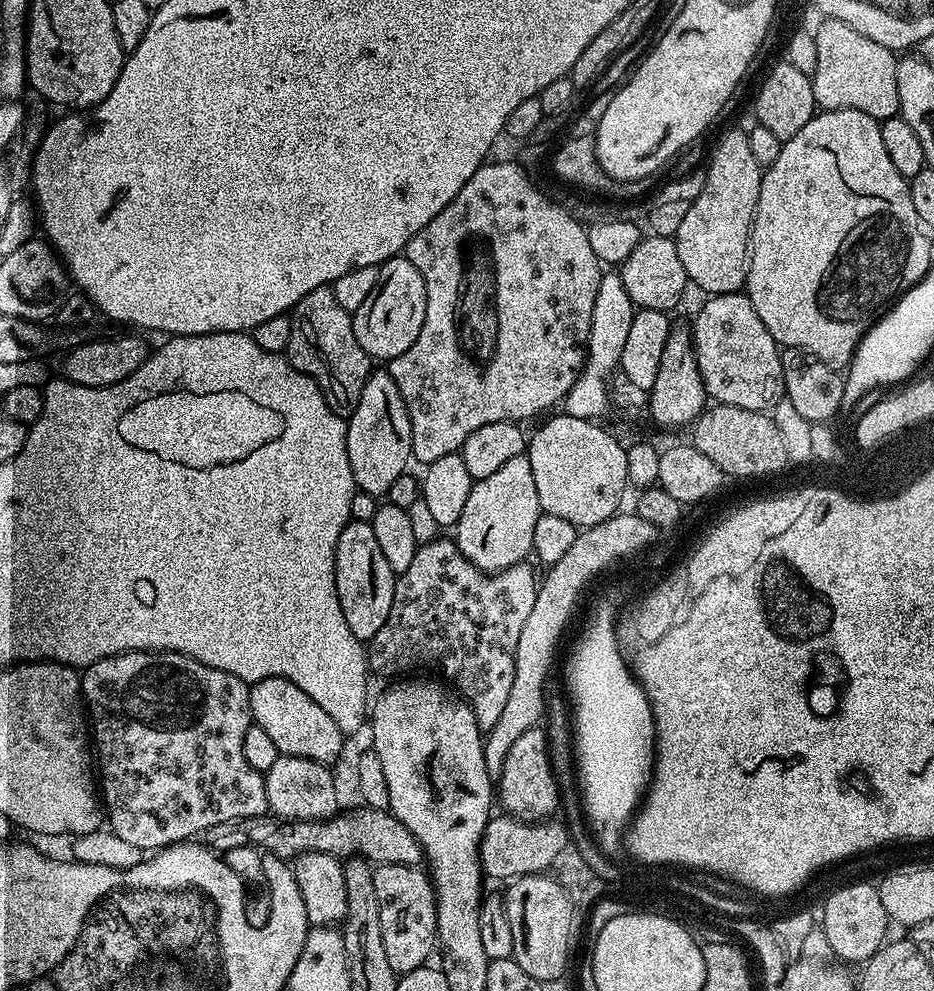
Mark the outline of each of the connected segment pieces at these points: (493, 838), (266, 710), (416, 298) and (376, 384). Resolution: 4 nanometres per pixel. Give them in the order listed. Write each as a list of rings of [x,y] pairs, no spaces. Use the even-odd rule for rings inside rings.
[[[507,814],[493,815],[480,839],[480,867],[483,875],[512,882],[521,876],[547,873],[570,844],[567,830],[560,824],[552,823],[556,822],[528,824],[525,820],[515,820]]]
[[[262,678],[248,689],[252,723],[270,734],[271,741],[277,746],[281,756],[310,758],[319,764],[331,765],[339,758],[345,735],[334,726],[330,714],[310,698],[294,682],[286,678]]]
[[[407,255],[392,256],[378,267],[378,282],[374,282],[374,290],[370,290],[370,298],[358,306],[352,317],[354,338],[358,338],[358,346],[366,350],[373,361],[387,362],[398,358],[418,338],[418,330],[422,330],[422,322],[426,318],[426,286],[422,282],[422,274],[414,270]]]
[[[376,370],[369,376],[366,386],[363,387],[362,396],[359,398],[358,406],[355,407],[355,412],[348,417],[347,428],[347,458],[350,461],[353,485],[361,492],[368,493],[377,498],[385,497],[390,486],[394,484],[396,478],[402,476],[407,471],[407,464],[410,464],[412,457],[412,443],[410,442],[410,420],[409,414],[406,412],[405,402],[402,401],[402,394],[398,391],[397,383],[394,382],[391,375],[386,370]]]

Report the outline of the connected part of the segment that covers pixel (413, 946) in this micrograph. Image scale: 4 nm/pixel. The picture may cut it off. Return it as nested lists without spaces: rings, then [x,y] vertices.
[[[382,864],[374,871],[374,894],[378,894],[378,918],[382,922],[382,946],[386,946],[386,959],[389,960],[390,966],[398,974],[403,974],[414,970],[415,968],[425,967],[429,963],[428,955],[434,952],[438,941],[436,938],[436,893],[432,890],[432,882],[427,871],[411,864]]]

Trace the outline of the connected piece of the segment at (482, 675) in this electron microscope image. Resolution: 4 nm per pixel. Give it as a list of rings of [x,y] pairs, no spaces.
[[[437,538],[428,544],[419,545],[414,554],[414,562],[410,562],[410,567],[396,577],[390,618],[386,618],[382,630],[378,630],[378,634],[374,634],[367,645],[369,669],[375,675],[377,672],[380,676],[396,676],[392,678],[415,673],[412,672],[415,668],[441,672],[460,699],[470,705],[480,729],[492,728],[510,698],[518,637],[522,634],[526,617],[534,607],[538,574],[536,576],[530,565],[528,562],[515,564],[501,572],[489,574],[474,566],[461,554],[455,539]]]

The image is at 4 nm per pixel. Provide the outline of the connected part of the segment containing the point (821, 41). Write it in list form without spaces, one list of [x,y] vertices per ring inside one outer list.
[[[827,18],[819,22],[821,24],[814,28],[818,62],[811,74],[817,109],[862,110],[862,114],[870,114],[877,122],[897,115],[900,110],[897,53],[878,46],[878,42],[866,38],[866,34],[858,34],[858,30],[846,26],[846,22]]]

